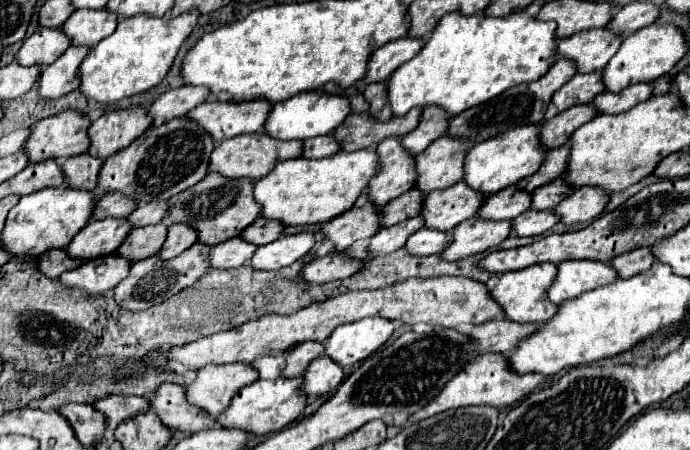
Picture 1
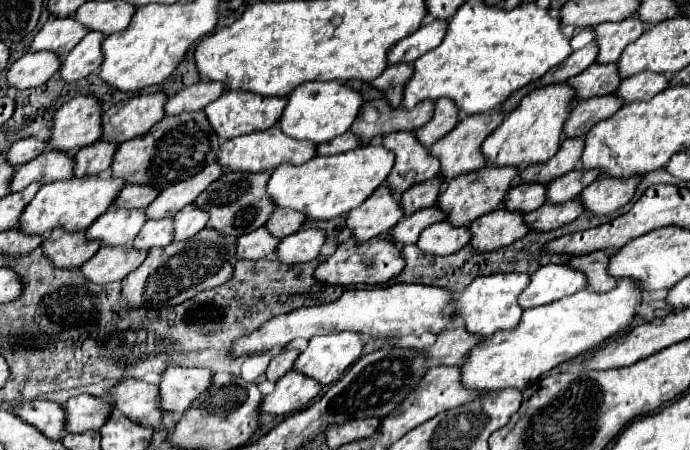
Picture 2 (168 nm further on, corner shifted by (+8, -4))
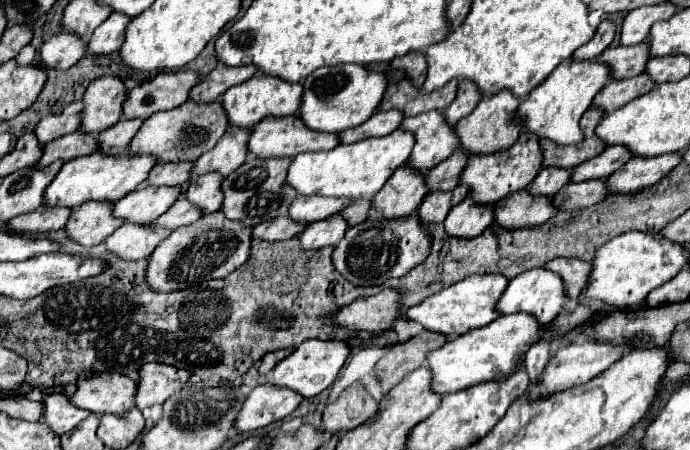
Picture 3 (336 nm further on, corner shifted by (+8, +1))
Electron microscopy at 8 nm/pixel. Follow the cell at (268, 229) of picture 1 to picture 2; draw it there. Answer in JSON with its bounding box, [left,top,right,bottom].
[265,208,303,238]

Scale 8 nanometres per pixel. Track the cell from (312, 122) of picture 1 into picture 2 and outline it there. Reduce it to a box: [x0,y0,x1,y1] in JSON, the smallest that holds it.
[277,82,361,144]

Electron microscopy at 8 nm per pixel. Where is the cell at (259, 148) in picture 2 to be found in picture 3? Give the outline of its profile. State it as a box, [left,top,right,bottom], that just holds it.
[249,115,339,157]

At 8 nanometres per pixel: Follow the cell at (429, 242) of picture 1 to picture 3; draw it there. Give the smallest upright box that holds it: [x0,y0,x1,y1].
[445,197,495,239]

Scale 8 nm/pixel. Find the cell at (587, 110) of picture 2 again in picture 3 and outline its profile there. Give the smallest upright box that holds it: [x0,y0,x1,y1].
[593,73,655,113]

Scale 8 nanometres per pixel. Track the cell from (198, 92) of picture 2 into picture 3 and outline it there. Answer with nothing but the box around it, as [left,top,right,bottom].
[189,65,255,103]

